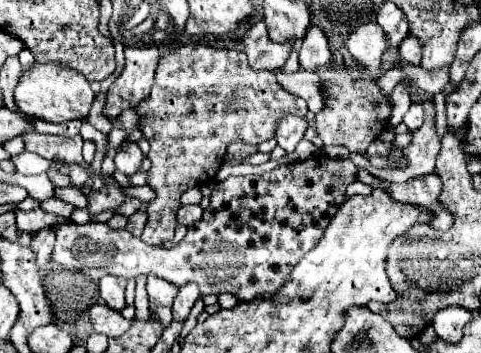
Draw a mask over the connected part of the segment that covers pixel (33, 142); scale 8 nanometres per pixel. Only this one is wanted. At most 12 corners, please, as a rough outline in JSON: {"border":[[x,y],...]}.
{"border":[[21,136],[25,149],[47,160],[76,163],[91,178],[94,171],[82,157],[83,138]]}

